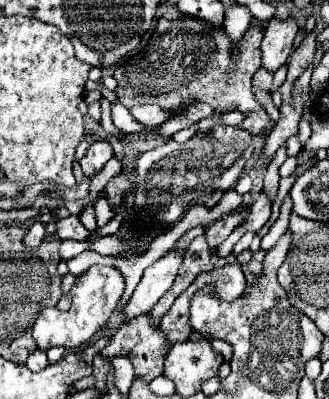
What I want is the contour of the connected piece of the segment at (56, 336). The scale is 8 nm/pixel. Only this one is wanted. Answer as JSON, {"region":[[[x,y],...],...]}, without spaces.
{"region":[[[90,267],[83,275],[75,279],[75,285],[71,289],[73,305],[69,311],[51,311],[43,309],[33,325],[33,337],[41,349],[51,349],[55,345],[63,345],[67,349],[79,349],[83,343],[87,343],[111,317],[119,297],[123,295],[125,281],[123,275],[113,267]]]}

